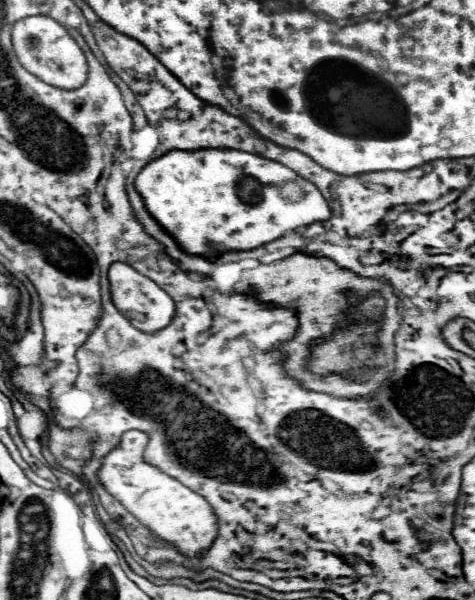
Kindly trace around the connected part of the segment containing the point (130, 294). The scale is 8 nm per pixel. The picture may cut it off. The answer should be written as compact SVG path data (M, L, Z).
M122 262L112 264L108 278L112 284L112 300L114 300L116 308L132 322L134 328L138 328L146 334L154 334L156 330L162 330L164 326L168 326L168 322L174 318L174 314L176 314L174 300L158 284L154 284L150 278L142 276L128 264L122 264Z

